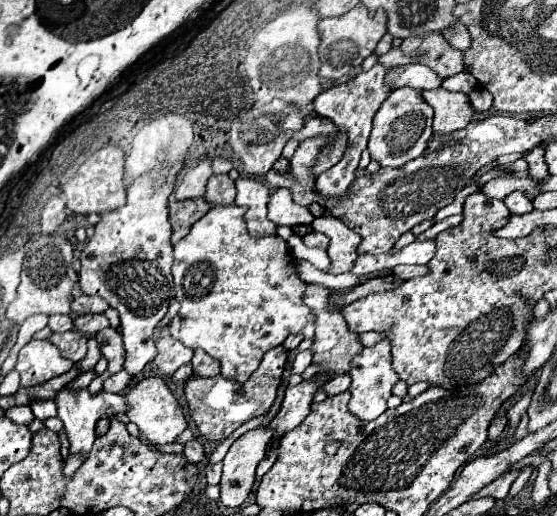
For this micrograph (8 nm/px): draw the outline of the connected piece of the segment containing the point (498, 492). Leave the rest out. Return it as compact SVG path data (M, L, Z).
M509 470L507 474L499 476L495 482L487 484L487 486L481 490L479 496L493 496L493 498L497 498L497 500L503 500L503 498L507 496L507 492L509 492L513 480L519 476L519 472L521 472L521 470Z

